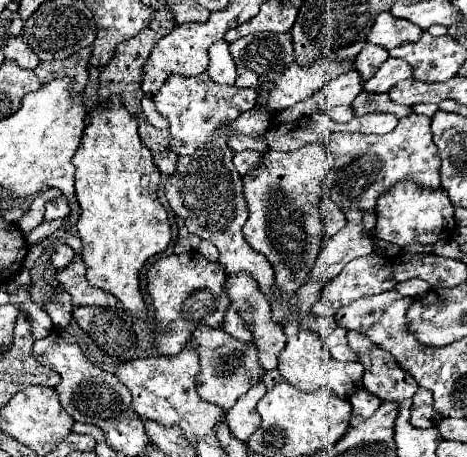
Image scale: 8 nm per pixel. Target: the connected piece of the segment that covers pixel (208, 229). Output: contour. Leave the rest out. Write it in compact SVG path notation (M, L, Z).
M251 109L247 113L241 113L241 117L237 117L233 123L229 123L225 129L221 129L207 145L197 149L197 153L179 157L177 169L169 177L167 187L165 187L165 195L167 195L171 209L175 211L175 215L183 217L189 233L193 233L201 239L207 239L217 247L219 261L229 275L235 275L241 271L249 273L257 281L261 293L265 293L269 303L275 301L273 299L275 273L273 273L273 267L269 265L269 261L263 255L257 255L257 251L245 241L245 237L241 233L241 229L247 221L247 203L243 197L241 175L237 173L235 165L231 163L233 151L227 147L227 137L231 131L245 133L245 135L261 135L265 129L271 127L273 119L275 119L275 115L271 111L267 113L265 109Z

